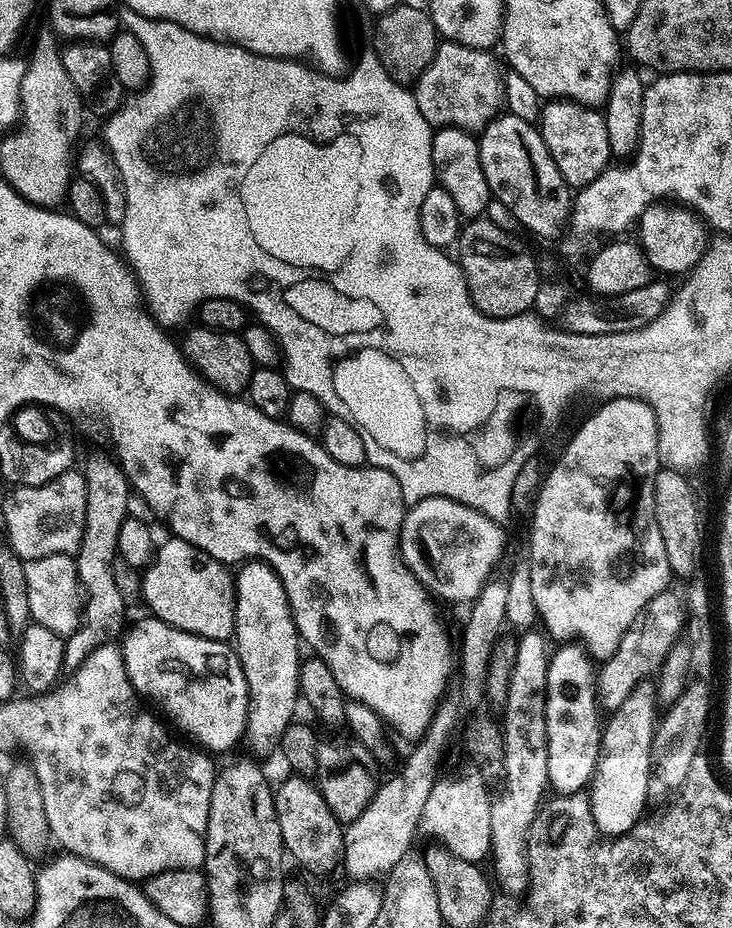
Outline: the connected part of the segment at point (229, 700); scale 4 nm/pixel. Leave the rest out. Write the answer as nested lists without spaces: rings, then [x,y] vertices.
[[[147,618],[148,620],[140,620],[132,629],[127,629],[126,635],[123,637],[124,644],[122,643],[122,651],[124,653],[124,665],[126,666],[126,674],[130,678],[130,682],[134,686],[134,690],[141,697],[153,700],[156,704],[161,704],[164,707],[164,712],[185,732],[188,736],[193,736],[195,743],[199,745],[201,749],[207,750],[209,753],[215,754],[215,752],[224,752],[227,748],[235,746],[236,742],[241,741],[242,735],[245,733],[248,725],[248,705],[242,702],[242,677],[240,674],[240,659],[236,656],[233,645],[223,640],[211,640],[210,638],[202,638],[201,636],[195,636],[189,632],[183,632],[178,630],[174,626],[170,626],[166,622],[157,620],[155,618]]]

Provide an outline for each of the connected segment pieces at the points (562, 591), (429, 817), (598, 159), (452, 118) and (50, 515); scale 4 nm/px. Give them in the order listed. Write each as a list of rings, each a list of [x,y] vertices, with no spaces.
[[[622,398],[617,400],[605,400],[599,405],[600,408],[593,416],[588,416],[584,420],[584,425],[573,434],[568,440],[568,445],[564,448],[564,453],[560,456],[560,461],[548,472],[548,477],[544,480],[544,485],[540,488],[540,493],[536,496],[536,505],[532,508],[532,533],[528,536],[527,555],[531,557],[530,581],[531,593],[534,596],[534,606],[537,608],[539,623],[544,628],[543,631],[549,637],[560,640],[556,642],[568,642],[564,640],[581,640],[584,643],[583,651],[587,653],[593,661],[603,662],[611,658],[618,650],[618,642],[622,642],[622,634],[630,630],[634,618],[658,594],[669,591],[670,582],[673,583],[672,567],[666,558],[666,546],[662,546],[662,533],[658,530],[658,522],[654,518],[654,482],[652,477],[660,471],[662,461],[658,450],[658,434],[656,433],[656,419],[648,404],[641,400],[631,400]]]
[[[477,774],[470,776],[448,776],[437,779],[430,790],[430,798],[426,798],[426,806],[422,806],[422,818],[419,831],[433,836],[437,845],[448,848],[454,854],[480,862],[489,855],[490,844],[490,812],[493,797],[483,778]]]
[[[553,99],[541,107],[538,127],[542,142],[546,142],[546,150],[550,150],[550,158],[554,158],[554,166],[558,166],[569,188],[582,189],[609,168],[613,154],[603,111],[572,100]]]
[[[453,40],[437,43],[436,53],[426,70],[414,81],[414,95],[422,118],[433,129],[451,126],[476,134],[504,108],[504,72],[491,51],[455,44]]]
[[[83,471],[58,474],[42,486],[16,486],[4,500],[4,532],[7,544],[25,562],[50,554],[67,556],[80,548],[86,522],[86,482]]]

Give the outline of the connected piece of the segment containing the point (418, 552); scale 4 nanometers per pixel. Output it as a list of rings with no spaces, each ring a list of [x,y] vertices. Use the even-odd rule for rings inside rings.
[[[431,496],[405,511],[400,557],[433,597],[467,605],[476,599],[504,556],[504,532],[500,528],[497,521],[462,502]]]

